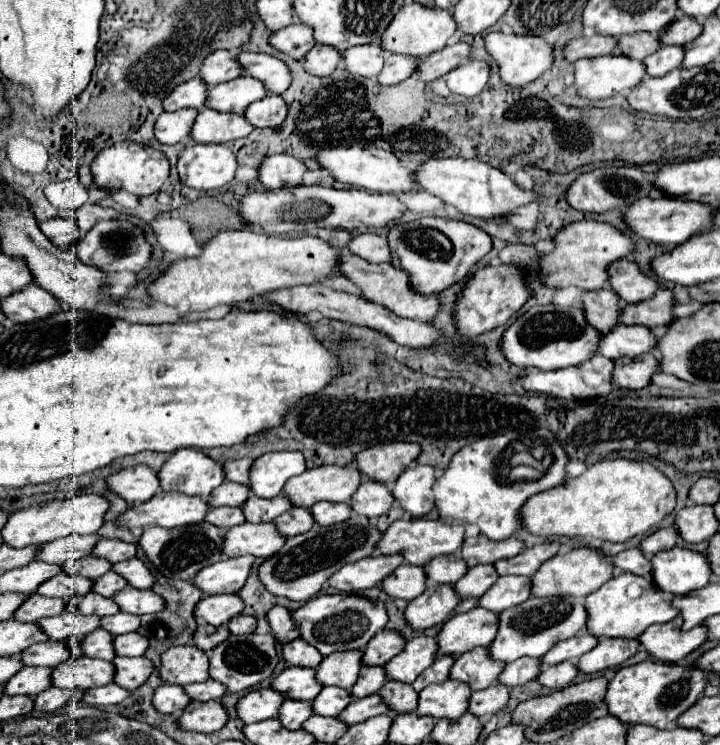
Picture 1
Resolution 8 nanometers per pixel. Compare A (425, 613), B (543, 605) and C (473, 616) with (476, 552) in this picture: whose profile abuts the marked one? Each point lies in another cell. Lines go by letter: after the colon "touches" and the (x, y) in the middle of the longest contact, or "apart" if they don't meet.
A: apart
B: apart
C: apart

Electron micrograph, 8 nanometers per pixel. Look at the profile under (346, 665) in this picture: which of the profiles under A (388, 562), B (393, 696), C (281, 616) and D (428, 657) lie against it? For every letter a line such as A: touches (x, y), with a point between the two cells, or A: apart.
A: apart
B: apart
C: apart
D: apart

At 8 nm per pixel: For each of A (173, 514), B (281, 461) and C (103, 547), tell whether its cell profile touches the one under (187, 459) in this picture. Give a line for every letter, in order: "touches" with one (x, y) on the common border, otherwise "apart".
A: touches (184, 493)
B: apart
C: apart

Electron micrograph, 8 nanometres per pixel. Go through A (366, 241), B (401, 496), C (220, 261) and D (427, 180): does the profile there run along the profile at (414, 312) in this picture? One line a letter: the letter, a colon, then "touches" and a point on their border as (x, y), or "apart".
A: touches (365, 259)
B: apart
C: touches (336, 263)
D: apart

